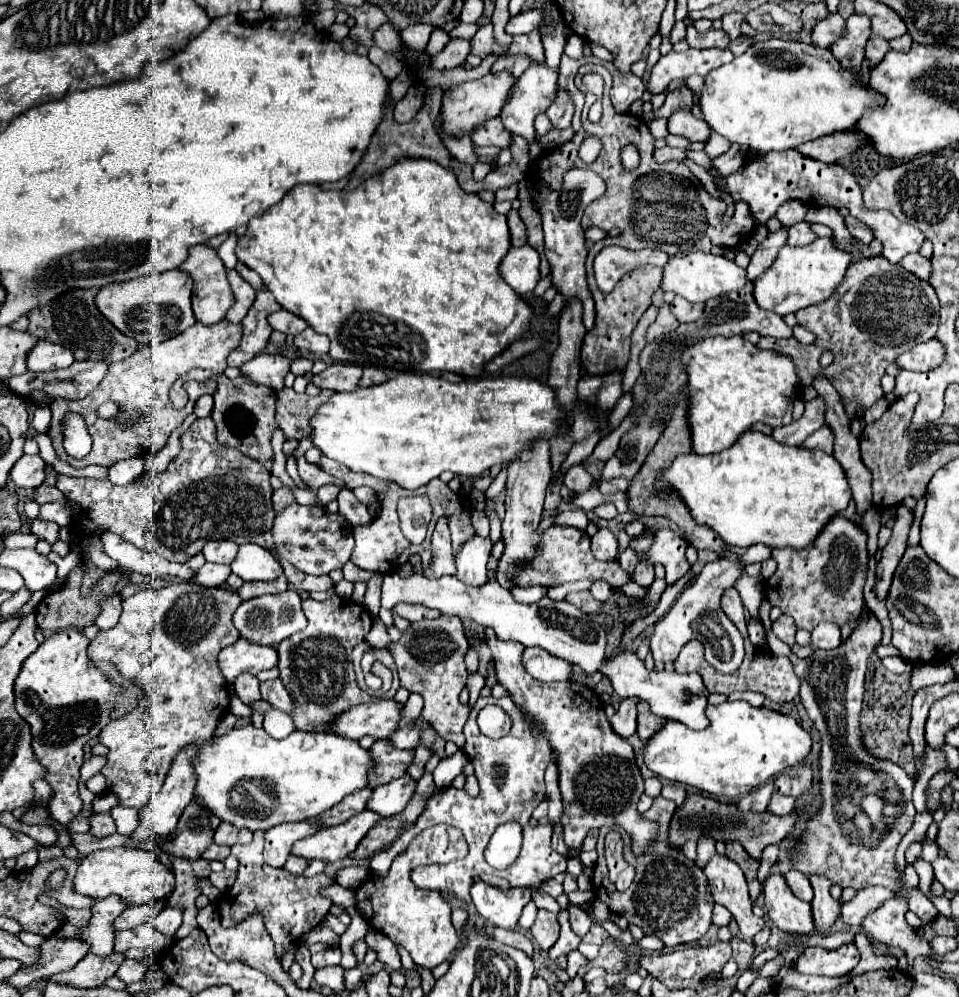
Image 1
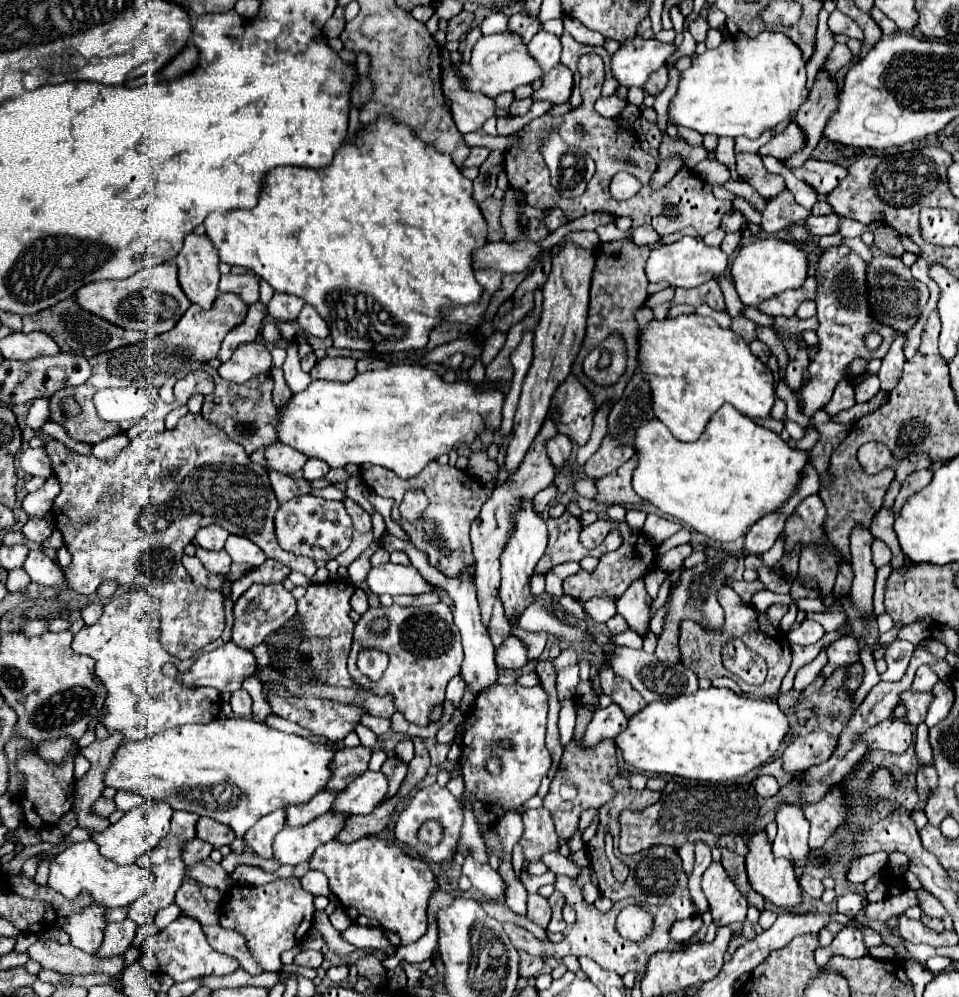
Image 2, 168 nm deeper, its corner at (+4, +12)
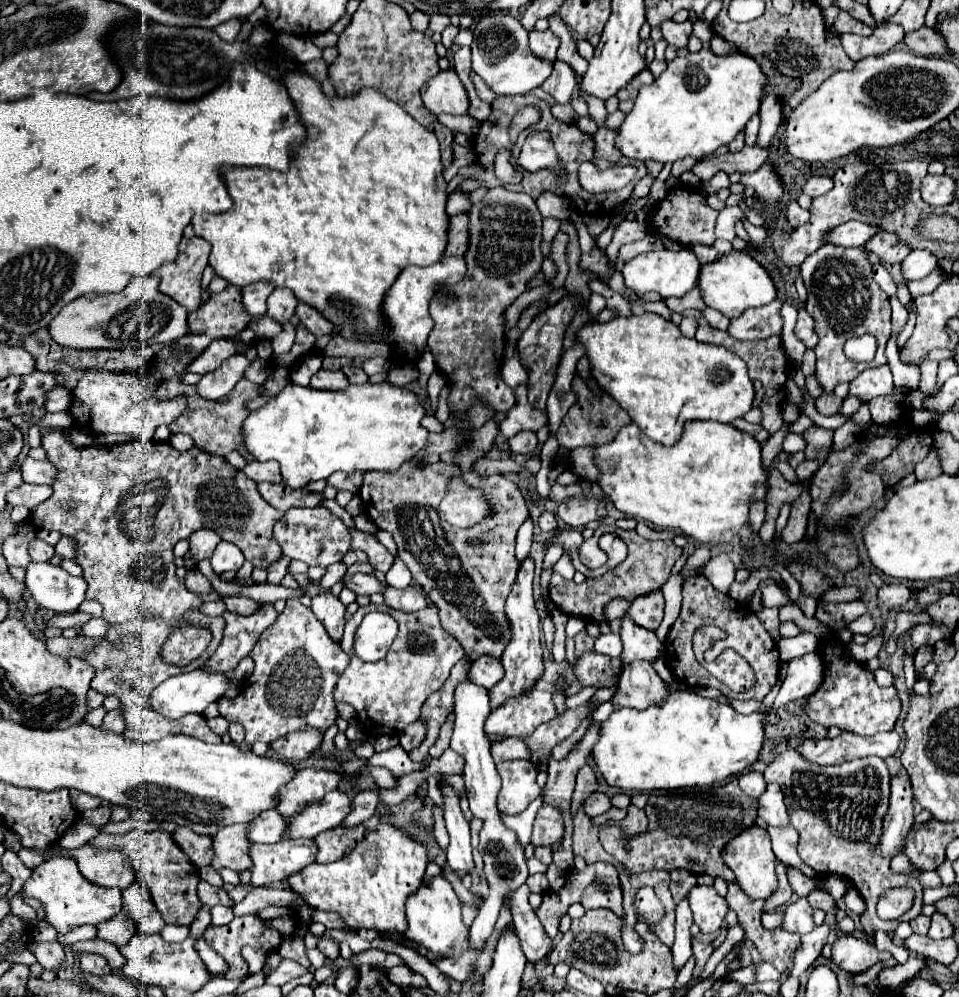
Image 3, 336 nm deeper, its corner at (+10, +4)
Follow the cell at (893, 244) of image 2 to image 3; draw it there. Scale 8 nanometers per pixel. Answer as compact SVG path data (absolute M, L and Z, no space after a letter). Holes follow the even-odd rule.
M880 232L872 242L866 242L866 248L874 254L878 254L886 264L900 264L902 258L912 252L912 246L900 238L896 238L890 232Z

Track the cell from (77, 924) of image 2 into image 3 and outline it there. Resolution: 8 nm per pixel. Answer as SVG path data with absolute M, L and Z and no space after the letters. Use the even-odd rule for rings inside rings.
M82 954L80 956L80 966L86 974L94 974L94 976L106 976L112 970L108 968L106 958L98 956L98 954Z

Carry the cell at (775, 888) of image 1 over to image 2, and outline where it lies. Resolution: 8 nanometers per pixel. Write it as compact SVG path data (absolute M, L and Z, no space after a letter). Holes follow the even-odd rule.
M766 832L754 834L746 856L750 886L778 908L794 908L802 902L802 890L790 860L774 858Z

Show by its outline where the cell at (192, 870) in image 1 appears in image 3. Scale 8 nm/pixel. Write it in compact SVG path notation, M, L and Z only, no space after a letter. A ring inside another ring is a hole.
M200 880L200 884L198 884L198 898L200 898L200 902L204 902L208 906L218 906L218 904L228 906L228 908L234 906L232 900L230 900L230 896L226 892L224 892L224 898L220 898L220 890L214 888L214 886L210 886L204 880Z

